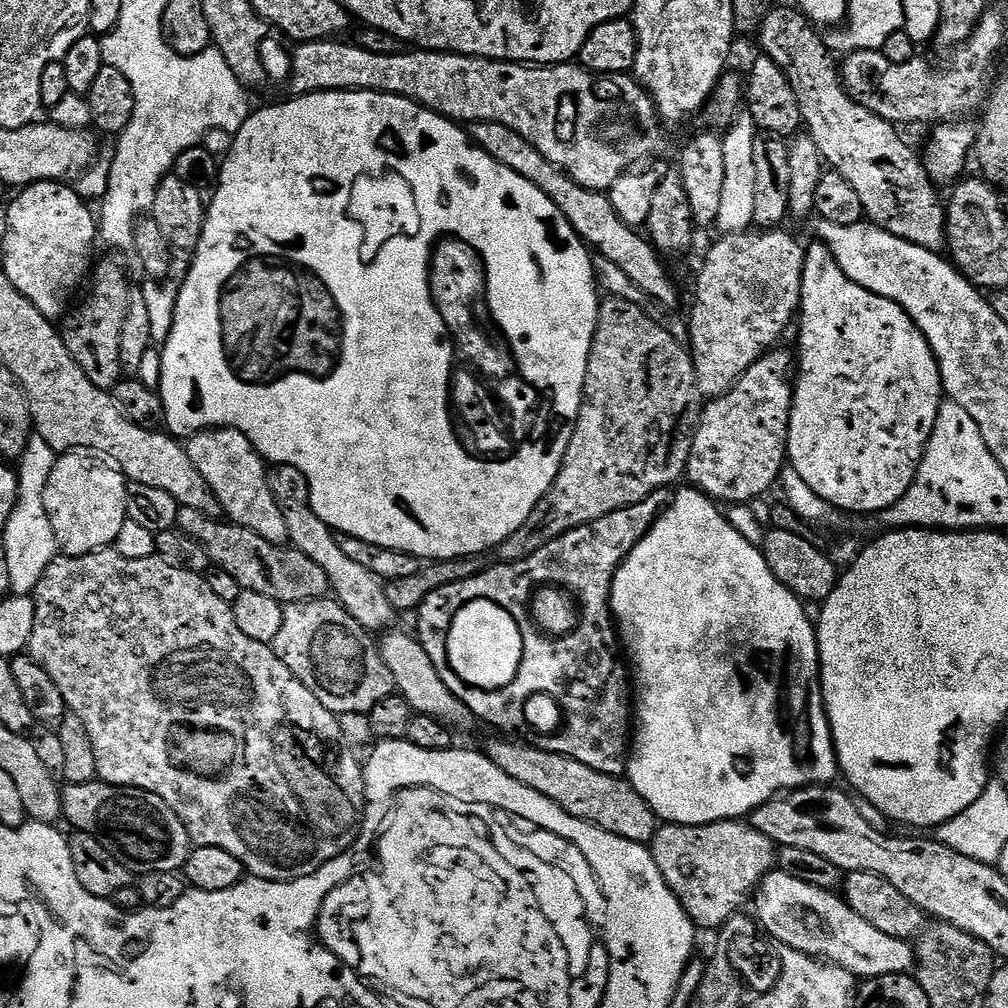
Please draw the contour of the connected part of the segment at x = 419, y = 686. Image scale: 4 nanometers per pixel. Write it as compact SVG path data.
M385 631L379 637L380 657L386 662L399 695L406 698L406 702L412 708L413 713L422 716L433 716L436 720L441 720L443 724L455 726L457 729L459 729L458 727L466 727L470 722L473 723L472 711L448 689L446 682L442 682L434 662L421 646L419 639L411 631L410 633L396 631Z

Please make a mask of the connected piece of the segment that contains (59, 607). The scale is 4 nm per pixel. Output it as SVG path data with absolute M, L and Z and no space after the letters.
M115 550L91 552L85 556L61 555L53 560L46 574L42 574L34 599L36 617L27 655L54 678L54 686L62 690L69 713L82 718L96 751L97 777L105 784L153 792L176 811L178 818L185 820L193 845L234 854L253 877L261 880L307 881L308 876L315 877L321 868L341 859L356 843L364 822L364 770L361 761L356 761L355 754L344 745L344 732L336 721L339 720L337 713L326 710L326 706L318 702L307 686L280 661L275 647L254 642L254 638L242 634L232 604L223 601L201 573L175 568L159 558L127 560Z

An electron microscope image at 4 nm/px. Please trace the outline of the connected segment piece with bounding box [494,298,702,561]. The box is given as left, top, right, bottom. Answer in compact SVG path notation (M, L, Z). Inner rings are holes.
M608 298L601 303L592 353L586 366L584 401L558 478L524 525L494 549L497 561L532 556L575 528L586 527L612 512L644 502L659 488L670 487L679 476L681 479L687 473L692 440L696 436L696 427L700 425L702 411L692 354L644 311L641 305L626 300Z

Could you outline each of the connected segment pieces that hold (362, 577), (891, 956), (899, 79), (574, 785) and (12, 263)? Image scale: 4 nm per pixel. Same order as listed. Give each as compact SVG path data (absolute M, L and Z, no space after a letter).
M289 464L273 467L268 474L268 485L274 494L274 502L278 502L278 510L282 510L282 518L286 518L286 530L291 547L297 548L302 554L314 558L318 566L326 574L335 599L361 624L367 632L383 633L393 627L392 619L398 613L386 599L385 581L374 575L359 559L356 560L339 544L337 533L328 527L318 514L314 514L314 506L310 502L310 486L306 474Z
M779 870L767 872L761 878L754 893L756 900L755 919L759 927L764 928L779 943L778 945L792 949L793 953L813 958L823 958L837 968L844 968L856 978L875 978L893 974L908 974L914 968L914 948L907 940L899 940L890 934L884 934L866 922L835 891L819 888L810 882L802 882L790 874Z
M995 10L984 13L972 31L972 37L955 49L956 57L949 64L935 68L921 58L895 64L884 57L880 50L852 50L842 60L844 88L866 110L891 120L897 126L945 122L960 122L971 112L979 113L987 101L992 67L1004 48L1004 16Z
M512 738L500 739L504 740L489 742L486 755L506 774L550 798L561 812L569 812L573 821L585 820L630 842L651 845L658 827L658 817L627 779L590 770L590 766L582 766L582 762L574 758L547 752L535 744L517 742Z
M40 180L27 185L21 191L24 193L9 206L4 220L2 271L13 286L53 322L65 315L64 307L72 291L83 282L84 275L85 280L89 275L92 247L98 244L98 220L93 209L91 212L87 208L89 205L75 187L68 186L58 180Z

